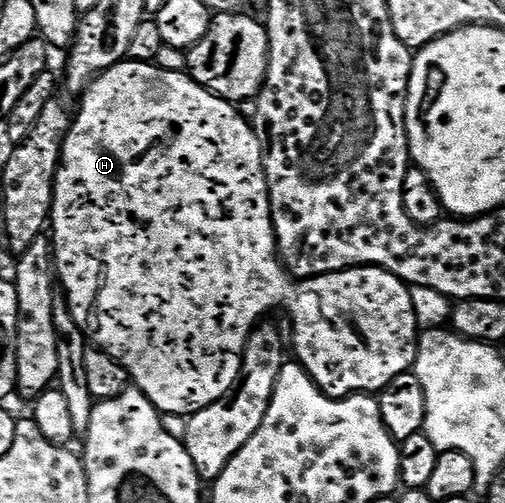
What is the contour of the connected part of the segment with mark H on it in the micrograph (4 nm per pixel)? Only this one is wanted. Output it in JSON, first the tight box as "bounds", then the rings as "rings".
{"bounds":[50,59,298,418],"rings":[[[123,59],[120,63],[108,68],[100,73],[91,84],[88,85],[83,93],[84,101],[80,104],[80,113],[75,113],[72,121],[72,127],[68,130],[68,137],[64,140],[64,148],[60,152],[60,167],[56,169],[56,190],[52,194],[52,215],[50,217],[50,239],[54,253],[54,267],[59,283],[62,285],[62,291],[68,298],[68,304],[72,307],[74,322],[84,331],[85,337],[95,347],[101,348],[106,354],[110,354],[121,364],[128,372],[131,383],[143,392],[153,406],[158,409],[165,417],[181,416],[187,418],[193,416],[198,410],[208,408],[218,398],[222,398],[227,392],[231,392],[236,380],[240,377],[240,364],[244,360],[244,347],[248,341],[248,335],[253,328],[257,327],[265,319],[267,312],[272,312],[275,308],[291,305],[296,298],[298,291],[293,277],[289,276],[288,271],[284,269],[281,257],[278,255],[276,247],[276,231],[272,225],[272,207],[268,197],[268,176],[264,173],[264,151],[260,145],[260,139],[256,136],[255,127],[239,112],[237,105],[230,100],[223,100],[221,96],[215,96],[209,88],[204,88],[197,80],[192,79],[191,75],[183,71],[171,72],[168,68],[159,68],[159,63],[149,62],[147,60]]]}

